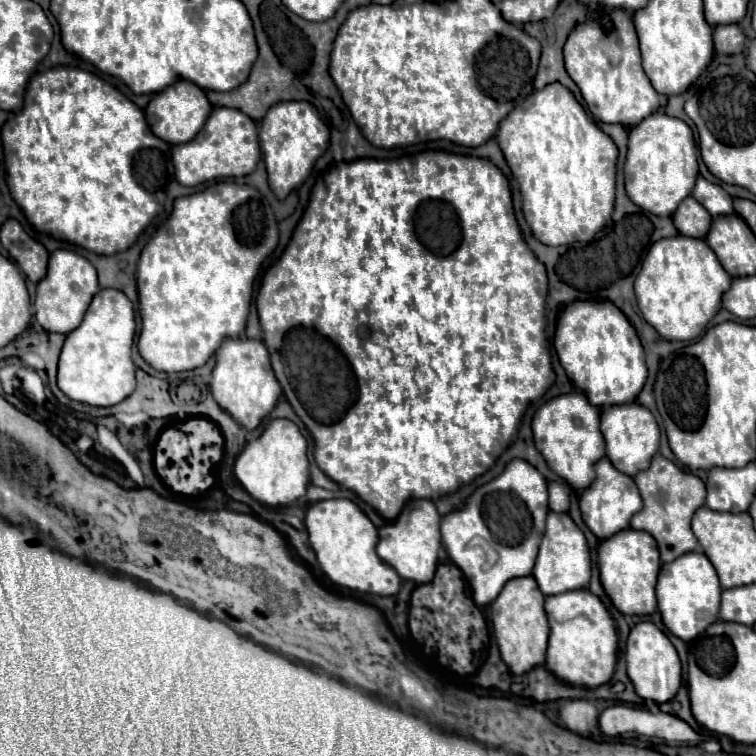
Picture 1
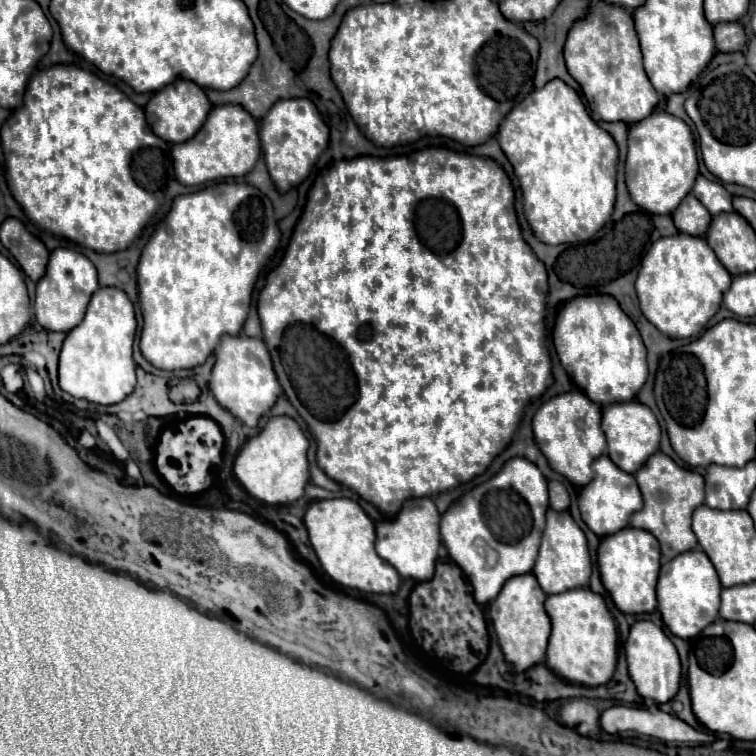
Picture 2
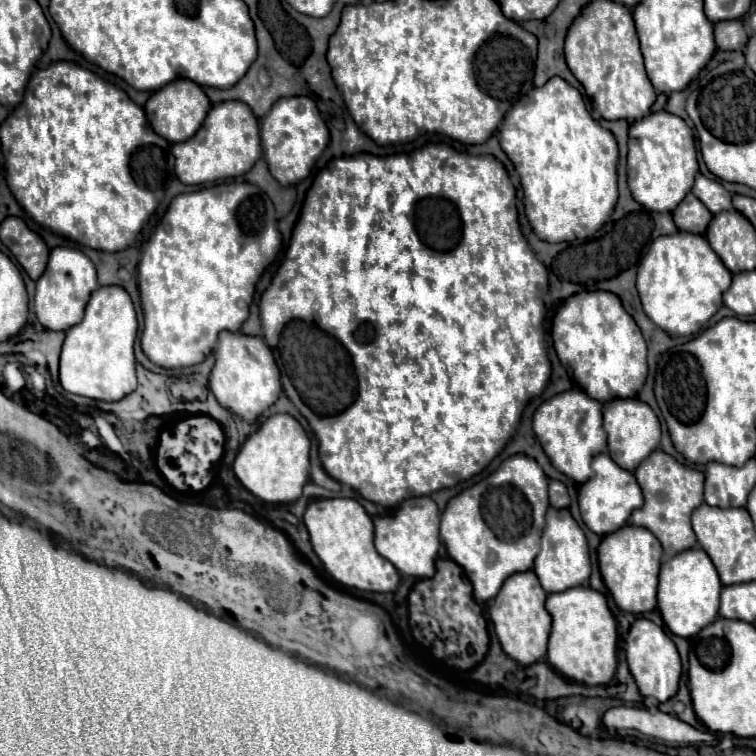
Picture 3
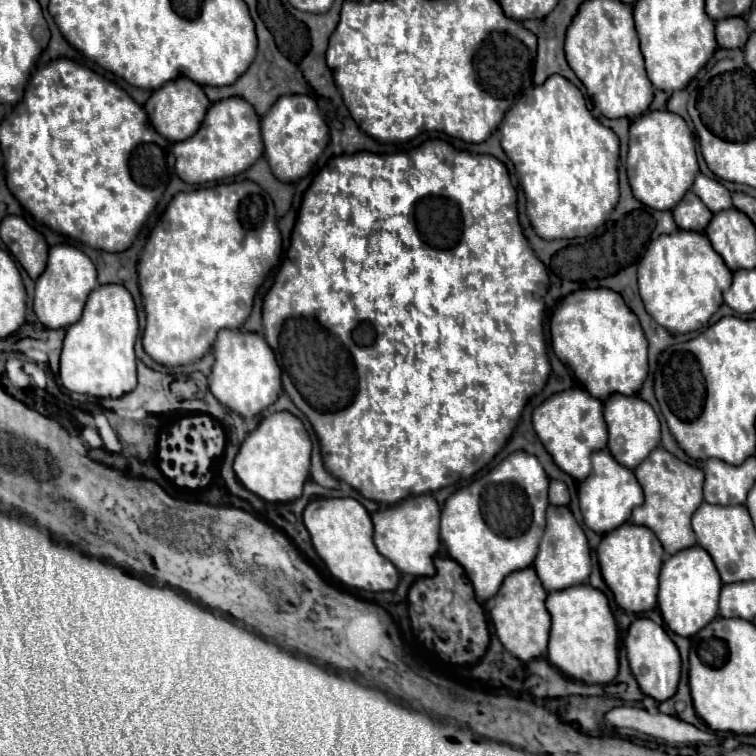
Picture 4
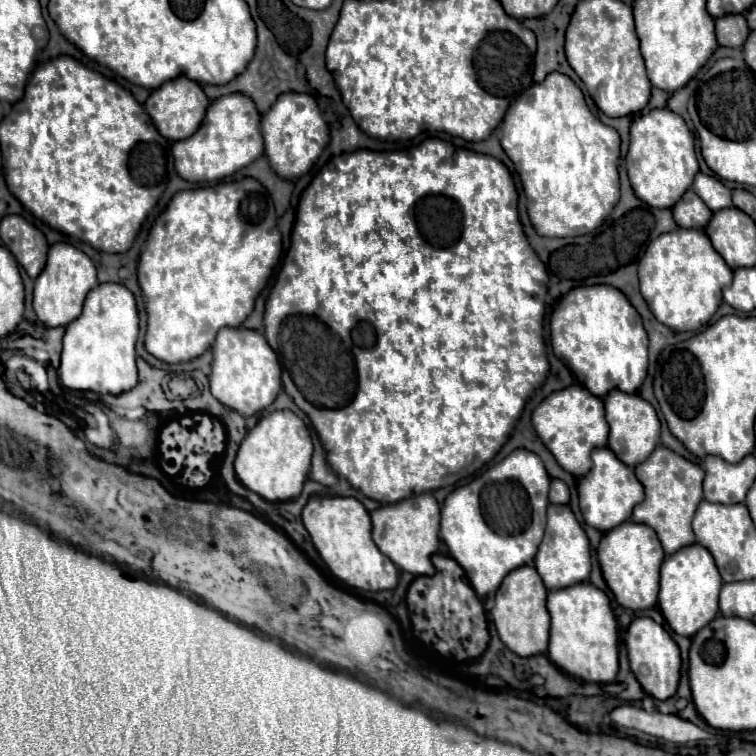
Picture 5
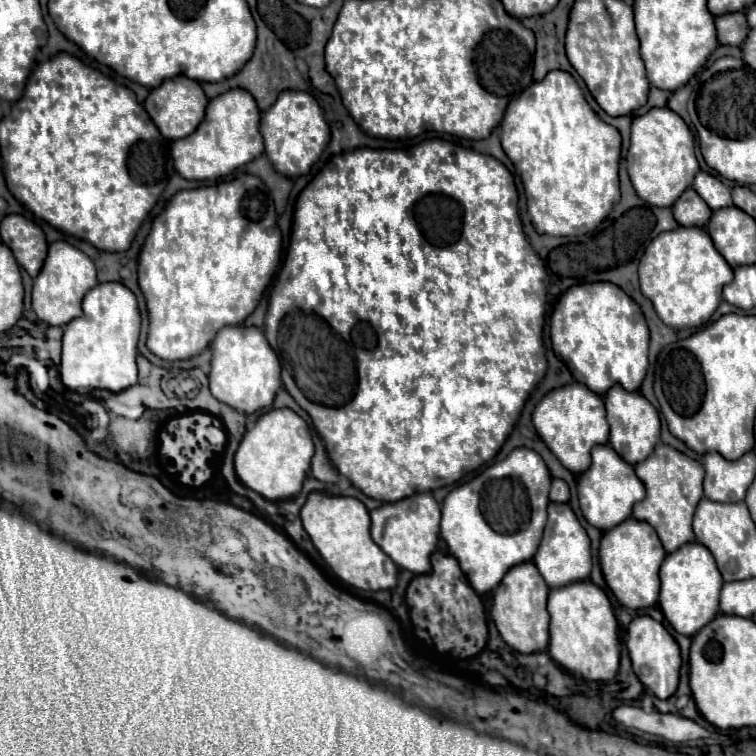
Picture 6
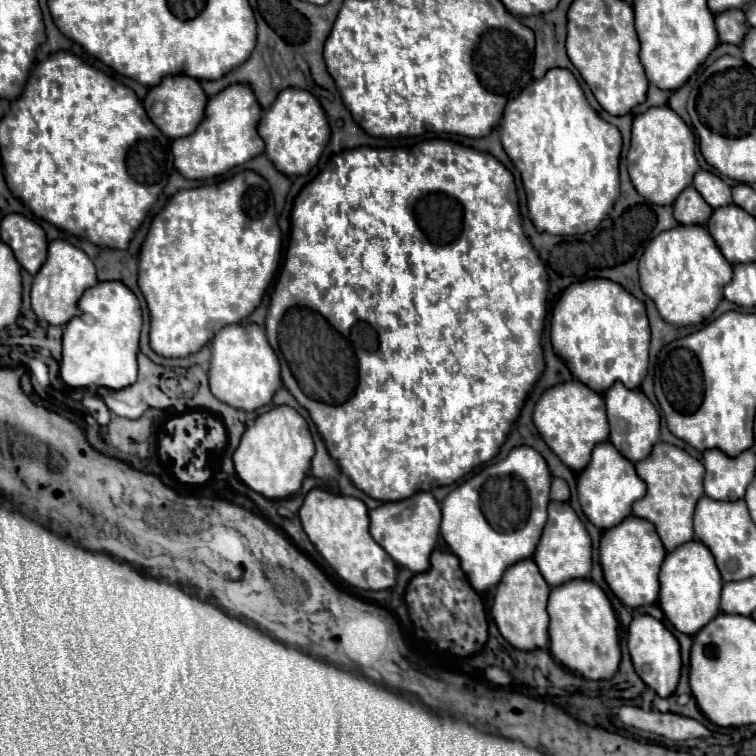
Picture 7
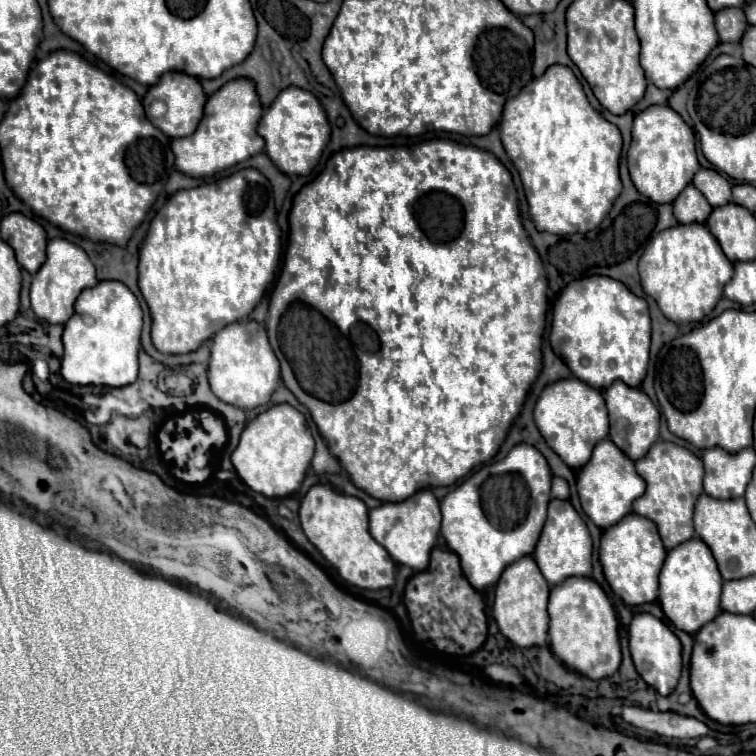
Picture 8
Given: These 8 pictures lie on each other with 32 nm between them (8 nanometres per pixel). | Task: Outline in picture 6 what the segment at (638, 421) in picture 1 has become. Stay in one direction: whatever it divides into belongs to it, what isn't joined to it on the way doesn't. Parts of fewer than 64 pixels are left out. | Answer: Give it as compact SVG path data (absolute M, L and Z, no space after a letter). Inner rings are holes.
M614 384L604 394L604 404L606 404L606 418L610 424L610 446L628 464L638 464L640 460L648 458L656 442L660 440L660 416L656 408L640 392L628 392L620 384Z

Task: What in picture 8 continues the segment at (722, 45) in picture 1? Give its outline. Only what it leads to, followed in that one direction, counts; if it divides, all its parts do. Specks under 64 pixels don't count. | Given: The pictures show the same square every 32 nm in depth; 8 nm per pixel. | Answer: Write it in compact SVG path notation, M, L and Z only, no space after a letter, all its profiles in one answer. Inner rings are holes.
M722 8L716 12L716 30L722 42L738 42L746 28L748 22L740 8Z

